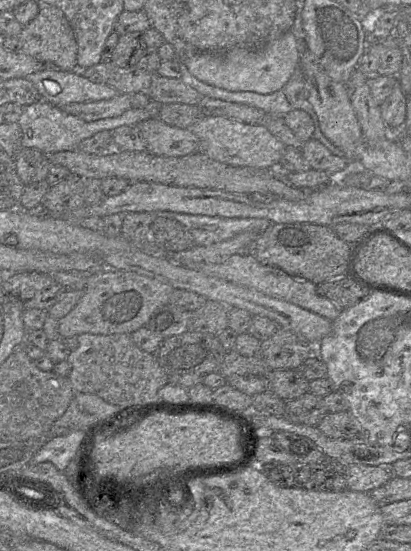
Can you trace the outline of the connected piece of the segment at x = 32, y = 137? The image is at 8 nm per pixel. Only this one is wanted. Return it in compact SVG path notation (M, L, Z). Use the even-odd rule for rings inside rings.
M39 100L31 105L22 106L22 114L18 120L18 124L22 129L21 145L22 148L37 149L45 155L77 150L79 144L84 139L92 137L96 133L101 131L112 132L121 126L135 126L145 120L157 118L162 105L156 101L150 101L145 107L138 109L131 108L118 117L87 122L67 114L60 107L52 105L45 100Z

